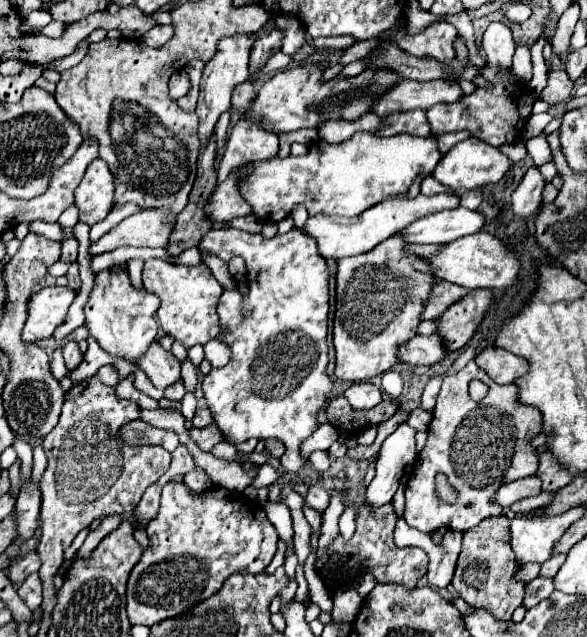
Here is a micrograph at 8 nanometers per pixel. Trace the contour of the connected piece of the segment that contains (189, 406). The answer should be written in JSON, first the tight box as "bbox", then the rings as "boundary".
{"bbox":[180,391,196,419],"boundary":[[[190,391],[190,393],[184,395],[184,399],[182,399],[180,403],[182,403],[182,405],[180,405],[182,415],[184,415],[186,419],[192,419],[192,415],[194,415],[194,411],[196,411],[196,395]]]}

